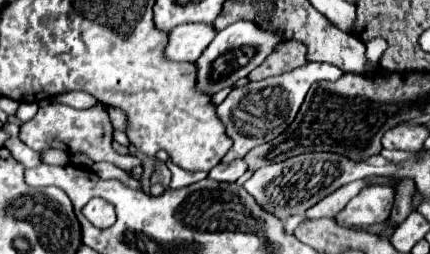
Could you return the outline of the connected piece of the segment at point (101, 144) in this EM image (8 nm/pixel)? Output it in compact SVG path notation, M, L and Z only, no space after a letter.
M49 103L45 107L39 107L37 115L31 121L23 123L19 139L27 147L31 147L33 151L45 151L49 147L63 149L63 151L69 151L69 153L81 151L93 161L109 161L109 163L113 163L113 165L117 165L125 171L140 166L141 161L137 157L131 157L131 155L123 157L123 155L113 151L111 133L113 133L111 121L109 121L109 115L107 115L107 111L101 103L97 103L95 107L83 109L83 111L67 107L67 105L59 105L59 103Z

